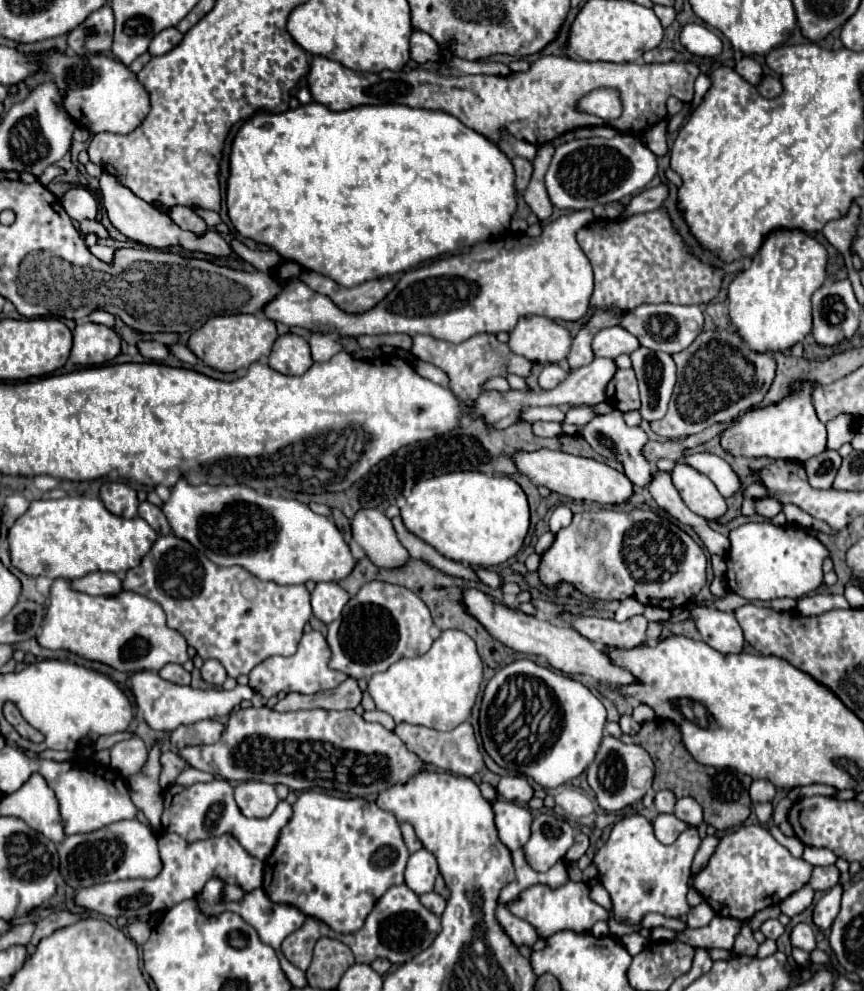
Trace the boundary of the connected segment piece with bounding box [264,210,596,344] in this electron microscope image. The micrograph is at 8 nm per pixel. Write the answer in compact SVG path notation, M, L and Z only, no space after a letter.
M580 210L580 212L570 212L566 216L560 216L558 220L550 222L544 226L542 233L535 238L525 234L510 234L510 237L502 237L498 240L486 240L474 244L470 252L448 256L436 262L430 262L422 268L412 268L402 274L394 290L378 302L374 308L362 312L362 314L350 314L340 310L330 298L324 294L314 292L308 284L302 280L290 280L284 284L284 290L270 306L266 306L264 316L282 322L286 326L300 326L306 330L314 332L330 332L336 338L342 336L362 336L362 334L430 334L440 340L448 342L464 342L476 334L488 332L488 334L498 334L502 330L510 332L516 326L516 320L520 316L528 314L538 314L550 320L564 320L564 322L580 322L588 316L590 310L590 298L594 292L594 274L590 270L590 262L582 248L576 242L576 232L594 222L596 216L592 210Z

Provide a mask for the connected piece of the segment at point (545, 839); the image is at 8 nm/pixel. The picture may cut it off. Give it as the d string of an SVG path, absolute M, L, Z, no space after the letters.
M540 812L534 816L532 836L524 846L526 860L534 870L544 872L564 858L572 842L574 830L566 820Z

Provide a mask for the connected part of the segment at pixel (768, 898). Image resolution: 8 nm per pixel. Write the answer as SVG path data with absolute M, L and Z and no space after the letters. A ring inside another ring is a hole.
M752 824L728 832L708 866L694 876L692 884L716 914L746 922L758 910L780 904L780 900L808 884L812 868L804 858L794 858L764 826Z

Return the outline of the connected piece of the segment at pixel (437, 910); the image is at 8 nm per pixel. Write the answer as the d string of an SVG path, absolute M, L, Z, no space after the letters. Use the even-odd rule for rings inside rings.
M428 892L428 894L422 894L420 896L420 902L428 908L428 910L432 910L434 914L442 914L444 912L444 908L446 908L446 900L440 896L440 894L436 894L436 892Z

